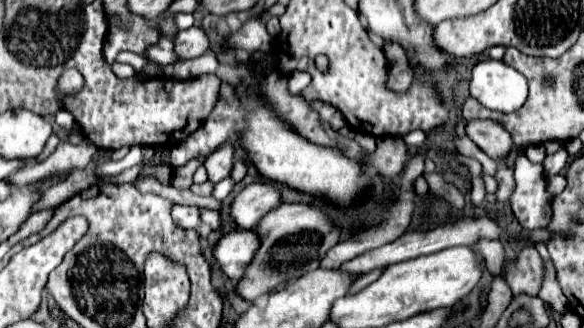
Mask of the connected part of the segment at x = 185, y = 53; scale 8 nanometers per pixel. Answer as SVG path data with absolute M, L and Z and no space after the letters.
M190 27L178 33L174 39L174 45L176 45L176 53L180 55L180 59L196 59L210 49L208 35L204 33L202 27Z

